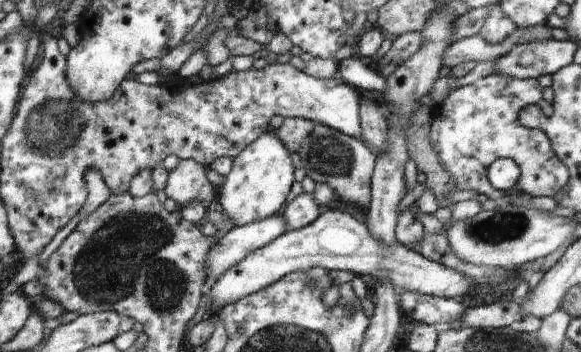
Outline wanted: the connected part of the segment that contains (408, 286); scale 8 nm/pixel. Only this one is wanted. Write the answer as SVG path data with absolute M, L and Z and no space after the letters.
M336 207L322 210L321 214L307 226L288 231L278 236L272 243L249 253L242 261L223 273L212 286L211 315L223 305L234 303L237 299L250 295L267 285L272 285L281 277L300 270L306 273L311 267L324 269L344 269L356 276L367 275L374 281L390 280L395 288L402 292L418 292L429 296L460 300L472 293L476 283L458 270L450 269L441 263L420 255L403 244L382 245L370 235L366 224L348 212L341 212Z

